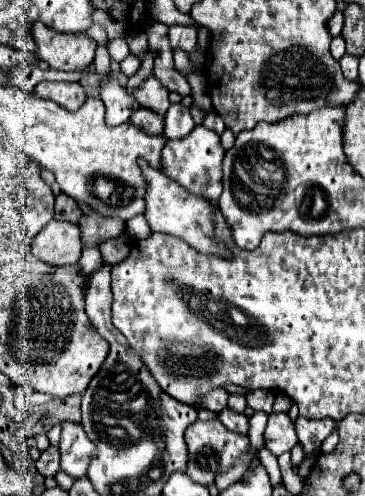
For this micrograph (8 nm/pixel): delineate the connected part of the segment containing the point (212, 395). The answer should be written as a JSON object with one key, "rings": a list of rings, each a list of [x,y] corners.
{"rings":[[[219,388],[219,390],[215,390],[215,392],[209,392],[209,394],[201,400],[201,404],[197,404],[197,406],[199,406],[199,408],[209,408],[209,410],[215,410],[215,412],[221,412],[221,410],[227,408],[227,400],[229,400],[229,392],[223,390],[223,388]]]}

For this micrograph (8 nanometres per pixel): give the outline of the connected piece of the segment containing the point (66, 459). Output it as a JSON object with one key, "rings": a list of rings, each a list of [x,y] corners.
{"rings":[[[63,422],[59,452],[61,452],[61,470],[77,480],[87,476],[87,468],[95,458],[97,448],[89,440],[81,424]]]}

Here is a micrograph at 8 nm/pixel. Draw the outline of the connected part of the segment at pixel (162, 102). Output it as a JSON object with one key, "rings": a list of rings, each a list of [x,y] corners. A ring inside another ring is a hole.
{"rings":[[[151,76],[145,84],[141,84],[141,88],[135,92],[135,98],[143,108],[149,108],[159,116],[165,116],[167,108],[171,106],[169,90],[161,86],[161,82],[155,76]]]}

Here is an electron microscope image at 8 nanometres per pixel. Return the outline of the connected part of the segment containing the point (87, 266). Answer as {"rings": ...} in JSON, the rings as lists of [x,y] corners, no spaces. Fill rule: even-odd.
{"rings":[[[85,246],[83,248],[83,256],[79,260],[79,266],[83,268],[83,276],[87,280],[87,276],[91,276],[91,272],[99,266],[99,260],[101,260],[101,252],[97,246]]]}

